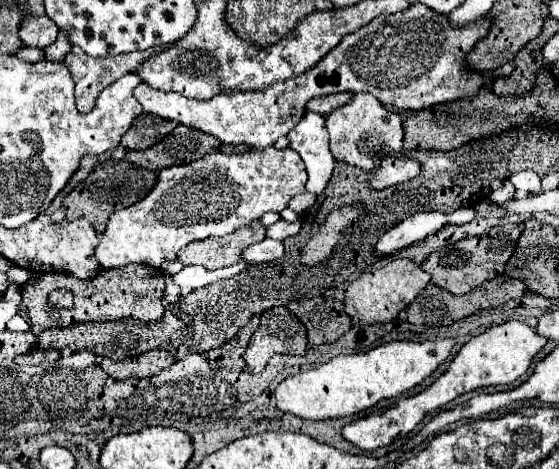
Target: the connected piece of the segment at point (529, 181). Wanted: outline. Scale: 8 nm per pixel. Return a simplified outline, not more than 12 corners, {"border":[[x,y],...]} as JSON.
{"border":[[534,171],[514,173],[510,183],[522,193],[540,193]]}

